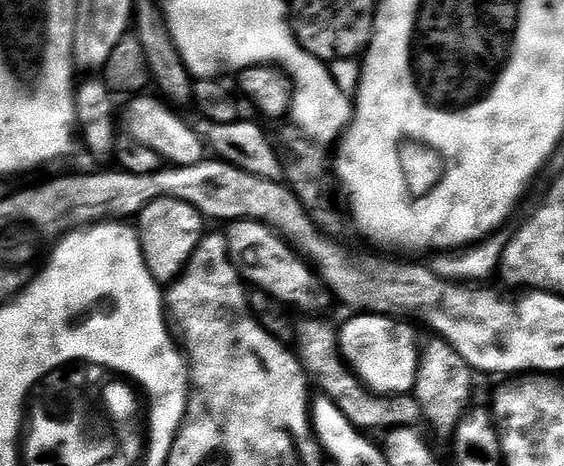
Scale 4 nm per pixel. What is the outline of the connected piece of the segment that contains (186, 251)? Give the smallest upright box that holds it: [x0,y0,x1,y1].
[138,198,206,285]

